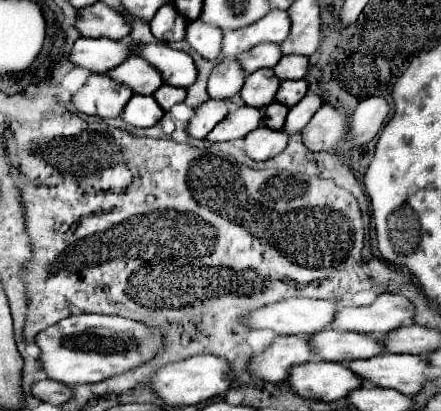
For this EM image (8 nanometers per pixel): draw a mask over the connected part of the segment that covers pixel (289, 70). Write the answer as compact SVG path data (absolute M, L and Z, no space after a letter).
M291 54L291 56L283 56L273 72L281 78L281 80L301 80L305 78L307 74L307 64L309 60L305 56L299 56L299 54Z

